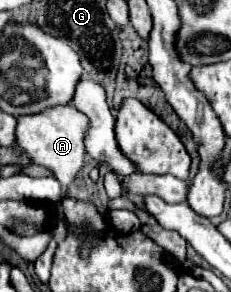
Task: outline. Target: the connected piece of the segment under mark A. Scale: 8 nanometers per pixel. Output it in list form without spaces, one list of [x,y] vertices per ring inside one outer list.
[[[54,106],[34,116],[20,116],[16,126],[16,138],[22,150],[28,152],[28,156],[34,160],[34,164],[44,166],[54,172],[54,176],[60,180],[60,184],[66,188],[74,182],[76,174],[80,172],[86,156],[84,138],[88,132],[88,120],[86,116],[74,108],[74,106]]]

